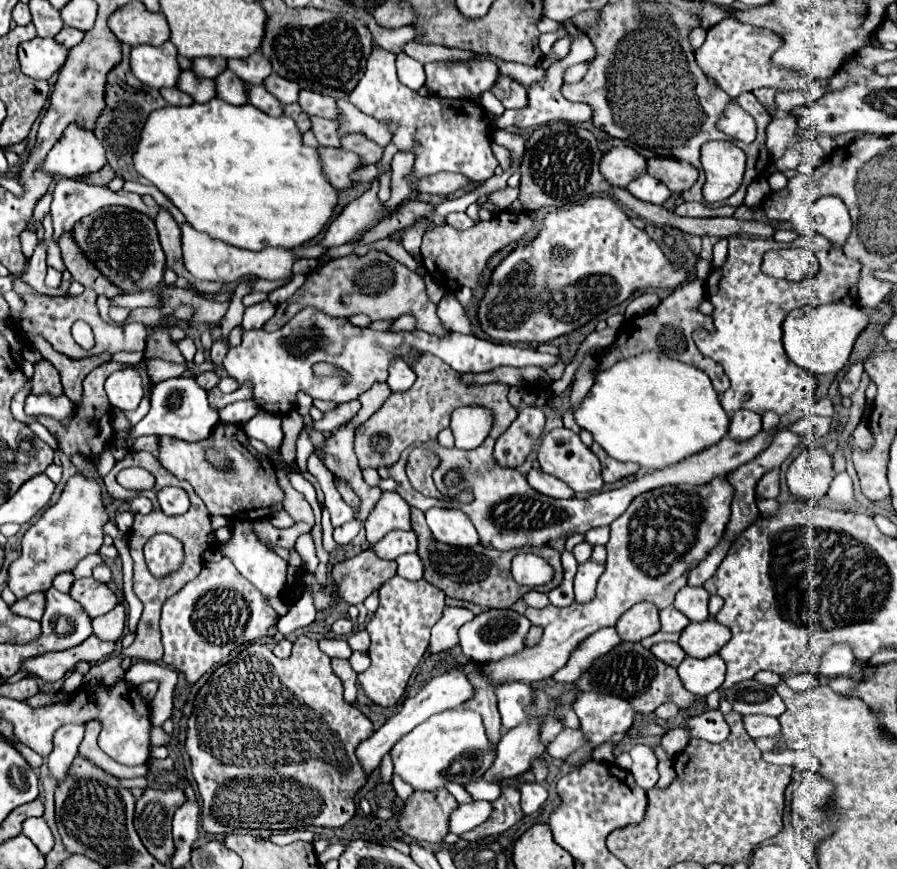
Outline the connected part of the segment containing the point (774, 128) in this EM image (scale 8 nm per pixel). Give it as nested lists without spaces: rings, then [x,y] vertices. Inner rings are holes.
[[[775,114],[767,126],[767,148],[773,158],[781,158],[787,150],[787,144],[793,140],[797,132],[797,122],[793,114]]]

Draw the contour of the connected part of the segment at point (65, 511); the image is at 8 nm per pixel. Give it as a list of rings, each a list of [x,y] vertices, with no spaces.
[[[81,474],[71,476],[57,504],[47,508],[33,524],[33,540],[31,528],[25,532],[21,540],[21,556],[9,566],[7,586],[11,592],[17,598],[25,598],[27,594],[47,590],[57,572],[73,572],[79,560],[99,552],[105,536],[101,526],[107,520],[109,518],[101,502],[101,484],[95,478],[85,478]]]

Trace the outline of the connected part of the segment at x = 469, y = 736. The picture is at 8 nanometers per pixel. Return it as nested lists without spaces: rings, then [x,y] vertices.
[[[445,710],[431,716],[425,724],[397,740],[389,754],[393,760],[393,774],[401,776],[403,782],[421,792],[445,788],[449,782],[465,784],[469,780],[479,780],[495,758],[495,750],[491,750],[489,760],[489,742],[481,716],[467,710]]]

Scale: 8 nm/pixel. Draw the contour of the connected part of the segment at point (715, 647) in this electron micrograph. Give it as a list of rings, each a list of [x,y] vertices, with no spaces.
[[[715,618],[691,622],[679,638],[679,646],[693,658],[707,658],[717,654],[729,642],[729,628],[717,624]]]

